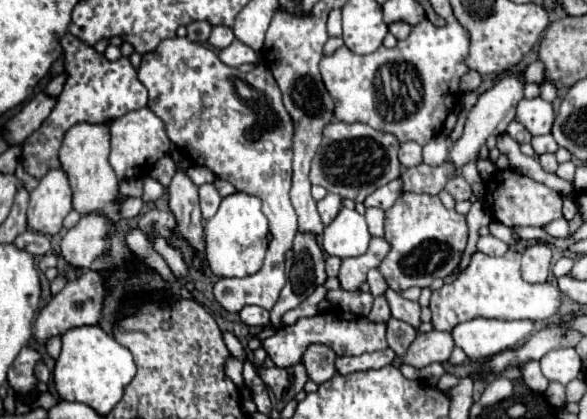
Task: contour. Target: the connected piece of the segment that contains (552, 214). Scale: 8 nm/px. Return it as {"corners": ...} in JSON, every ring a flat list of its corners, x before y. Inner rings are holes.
{"corners":[[511,168,507,170,497,170,489,182,487,182,487,190,485,190,485,206,487,210,493,214,495,220,499,220,501,224,513,228,513,226,545,226,547,222,561,218,561,194,557,194,555,190,547,188,545,184,539,184]]}

